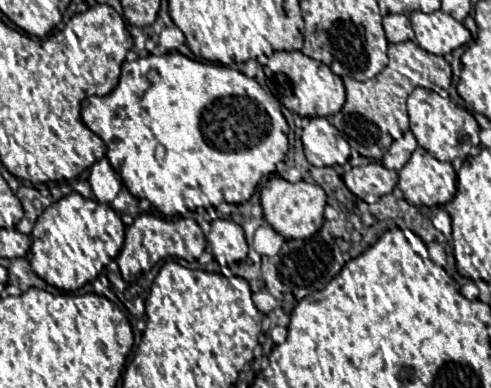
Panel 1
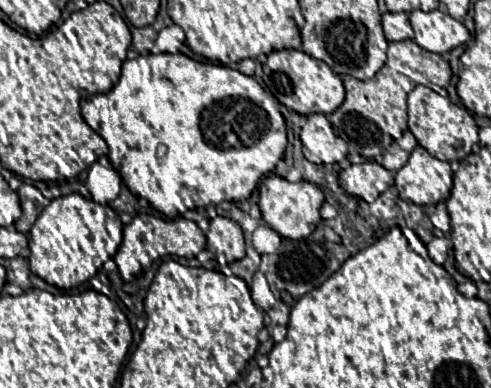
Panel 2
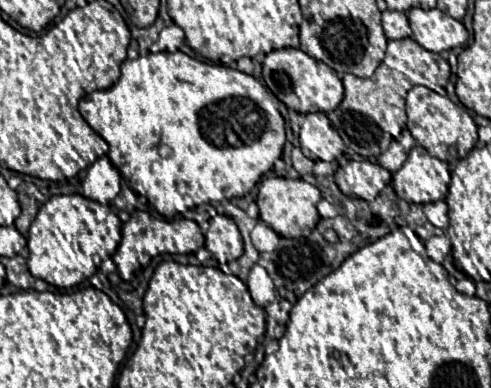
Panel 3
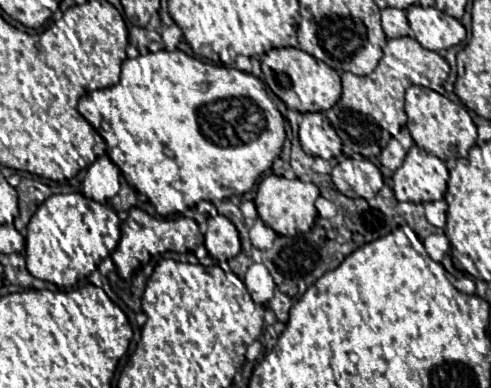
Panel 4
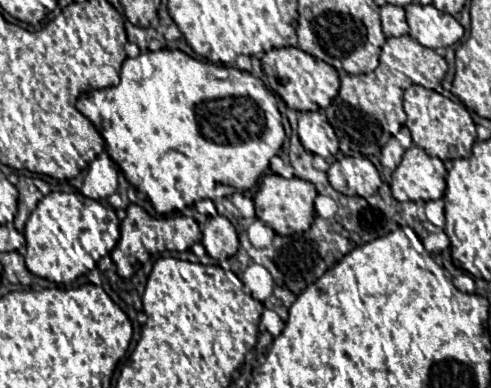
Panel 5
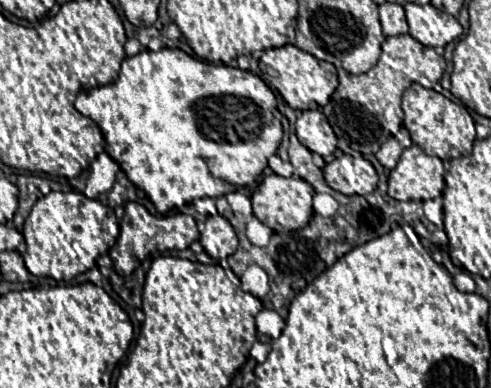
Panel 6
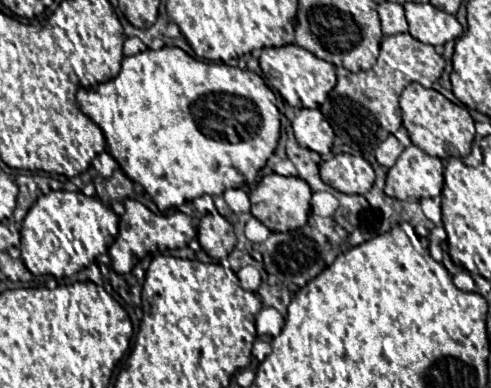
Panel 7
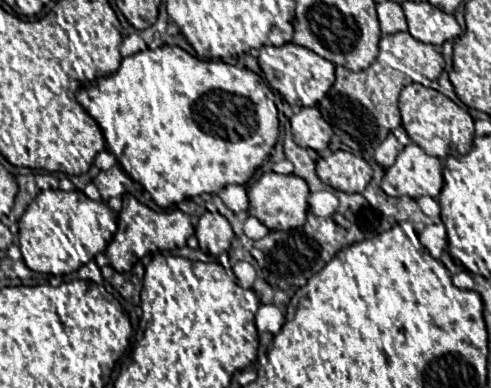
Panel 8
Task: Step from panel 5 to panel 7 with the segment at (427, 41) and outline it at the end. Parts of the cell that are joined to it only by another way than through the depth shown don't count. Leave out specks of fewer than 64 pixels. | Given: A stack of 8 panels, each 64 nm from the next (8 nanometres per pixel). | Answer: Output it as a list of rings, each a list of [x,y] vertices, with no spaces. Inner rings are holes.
[[[406,2],[404,10],[410,24],[410,34],[424,44],[444,46],[448,40],[462,36],[462,26],[458,20],[444,10],[434,8],[432,4]]]

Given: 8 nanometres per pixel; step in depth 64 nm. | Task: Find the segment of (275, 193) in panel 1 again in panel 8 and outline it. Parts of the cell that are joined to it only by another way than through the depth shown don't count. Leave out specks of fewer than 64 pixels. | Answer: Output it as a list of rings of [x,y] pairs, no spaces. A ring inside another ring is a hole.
[[[266,172],[260,176],[260,180],[256,180],[250,188],[248,188],[248,198],[250,198],[250,216],[256,216],[266,228],[270,230],[292,230],[292,228],[300,228],[306,220],[308,214],[308,184],[294,176],[282,176],[276,172]]]

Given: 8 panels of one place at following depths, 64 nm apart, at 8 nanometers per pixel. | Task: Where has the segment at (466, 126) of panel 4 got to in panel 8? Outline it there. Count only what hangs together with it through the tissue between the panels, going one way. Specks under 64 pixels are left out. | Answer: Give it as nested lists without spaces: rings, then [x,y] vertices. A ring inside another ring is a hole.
[[[408,84],[400,92],[400,112],[402,112],[402,126],[408,132],[410,140],[418,144],[426,154],[436,158],[448,156],[464,156],[472,148],[474,140],[474,120],[466,108],[454,104],[450,98],[440,94],[438,90],[424,88],[422,84]]]

